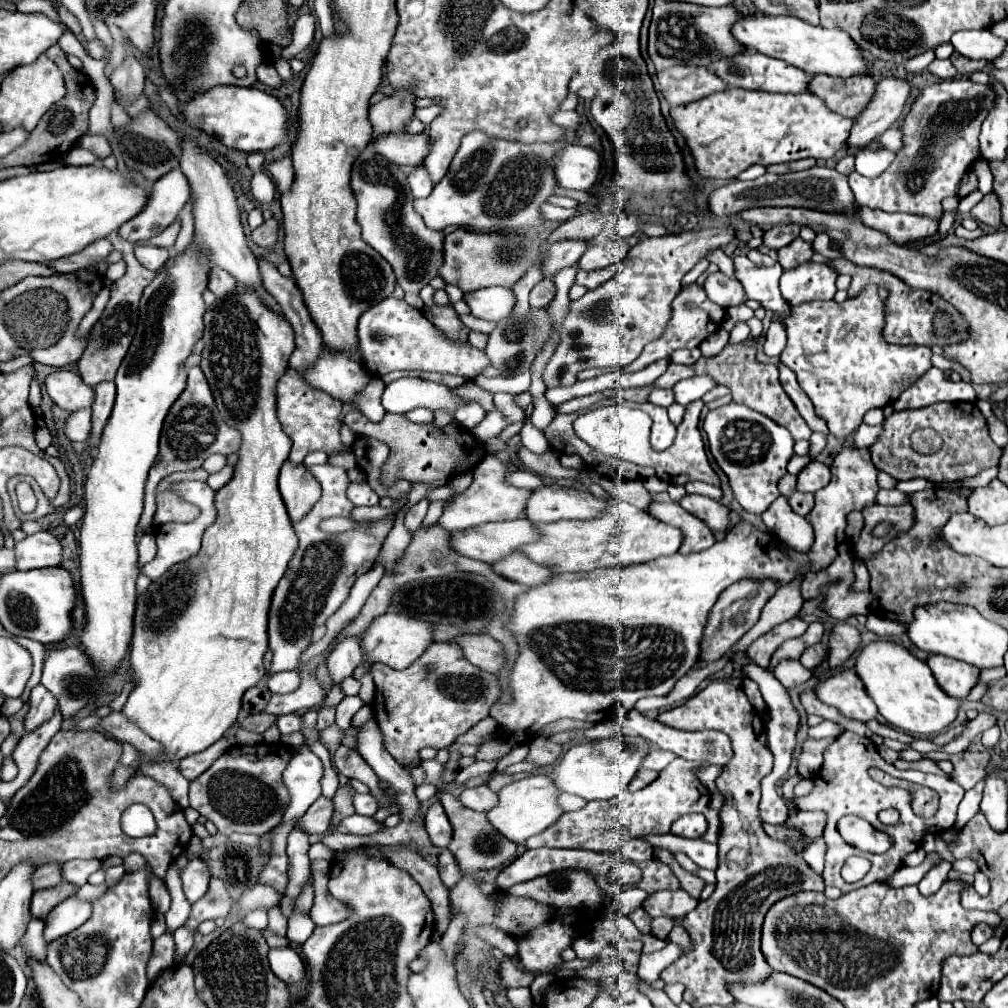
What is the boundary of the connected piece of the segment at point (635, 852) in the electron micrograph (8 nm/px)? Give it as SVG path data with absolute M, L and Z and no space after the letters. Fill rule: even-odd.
M627 840L621 854L631 862L641 862L641 860L653 858L653 848L643 840Z

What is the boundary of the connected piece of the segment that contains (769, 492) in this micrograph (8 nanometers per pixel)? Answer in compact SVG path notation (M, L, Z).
M735 402L709 410L703 428L709 436L709 450L719 468L727 474L735 500L747 512L763 514L779 498L777 484L785 476L787 462L793 456L791 434L771 418Z

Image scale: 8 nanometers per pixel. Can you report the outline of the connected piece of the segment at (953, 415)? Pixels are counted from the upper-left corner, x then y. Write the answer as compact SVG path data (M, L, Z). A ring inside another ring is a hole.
M937 402L937 404L925 406L925 408L901 410L901 412L893 412L891 416L887 416L885 422L883 422L883 430L881 430L879 438L875 440L875 444L869 446L869 454L871 454L871 460L873 460L875 468L891 474L895 480L925 478L925 480L931 480L931 482L957 482L957 480L963 480L963 478L969 478L969 476L977 476L985 468L997 466L999 458L1001 458L1001 448L997 448L995 442L991 440L987 420L981 414L981 410L977 408L977 404L973 404L973 402ZM923 424L935 428L943 438L943 448L935 454L929 454L929 456L917 454L911 448L911 442L909 442L909 436L913 434L913 430L917 430Z

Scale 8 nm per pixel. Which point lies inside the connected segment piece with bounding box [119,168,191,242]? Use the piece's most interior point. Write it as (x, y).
(167, 196)

